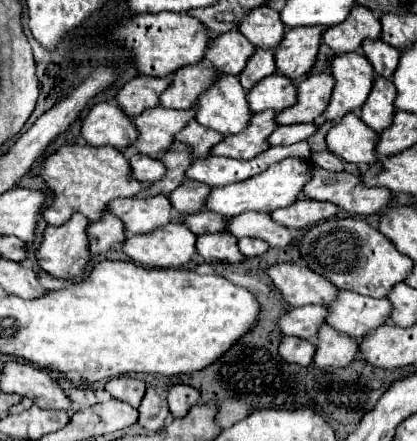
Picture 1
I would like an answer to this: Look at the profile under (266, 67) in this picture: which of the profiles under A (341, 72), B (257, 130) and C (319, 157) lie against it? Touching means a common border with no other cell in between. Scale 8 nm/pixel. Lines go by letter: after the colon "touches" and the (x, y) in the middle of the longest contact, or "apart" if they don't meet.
A: apart
B: apart
C: apart

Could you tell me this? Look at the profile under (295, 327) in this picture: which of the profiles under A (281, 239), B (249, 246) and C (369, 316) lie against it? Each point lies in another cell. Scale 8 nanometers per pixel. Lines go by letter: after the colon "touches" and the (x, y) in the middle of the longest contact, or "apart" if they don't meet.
A: apart
B: apart
C: touches (326, 313)

